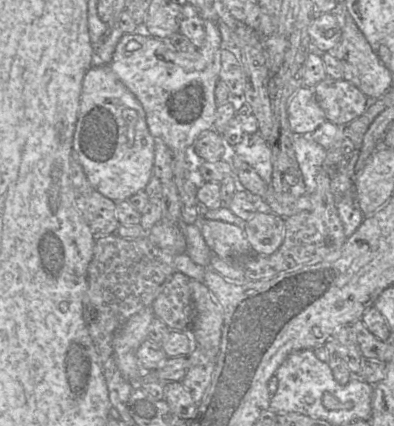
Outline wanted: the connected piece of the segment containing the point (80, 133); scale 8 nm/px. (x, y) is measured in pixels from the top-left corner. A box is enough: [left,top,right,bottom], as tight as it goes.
[71,65,154,203]

